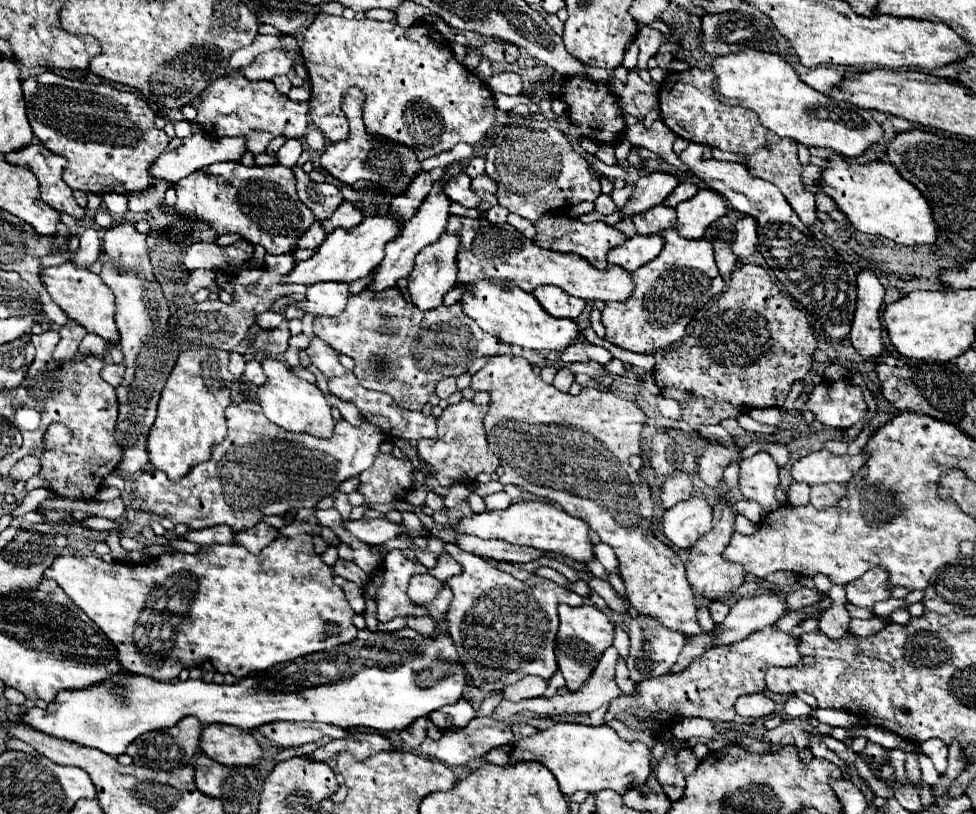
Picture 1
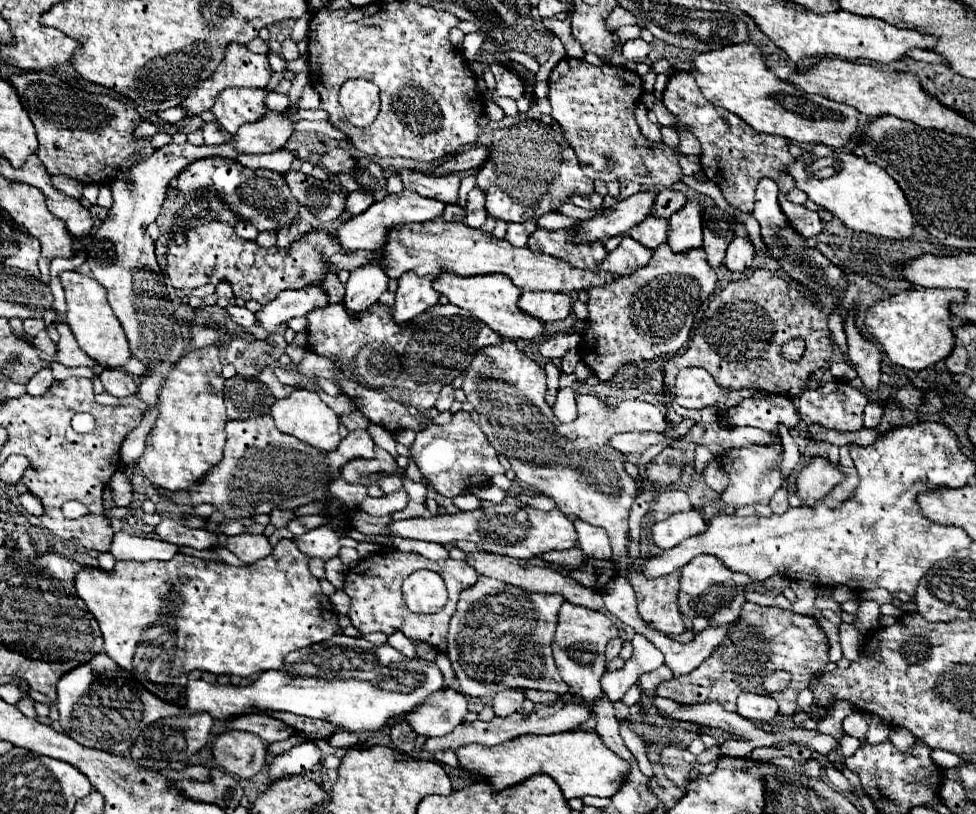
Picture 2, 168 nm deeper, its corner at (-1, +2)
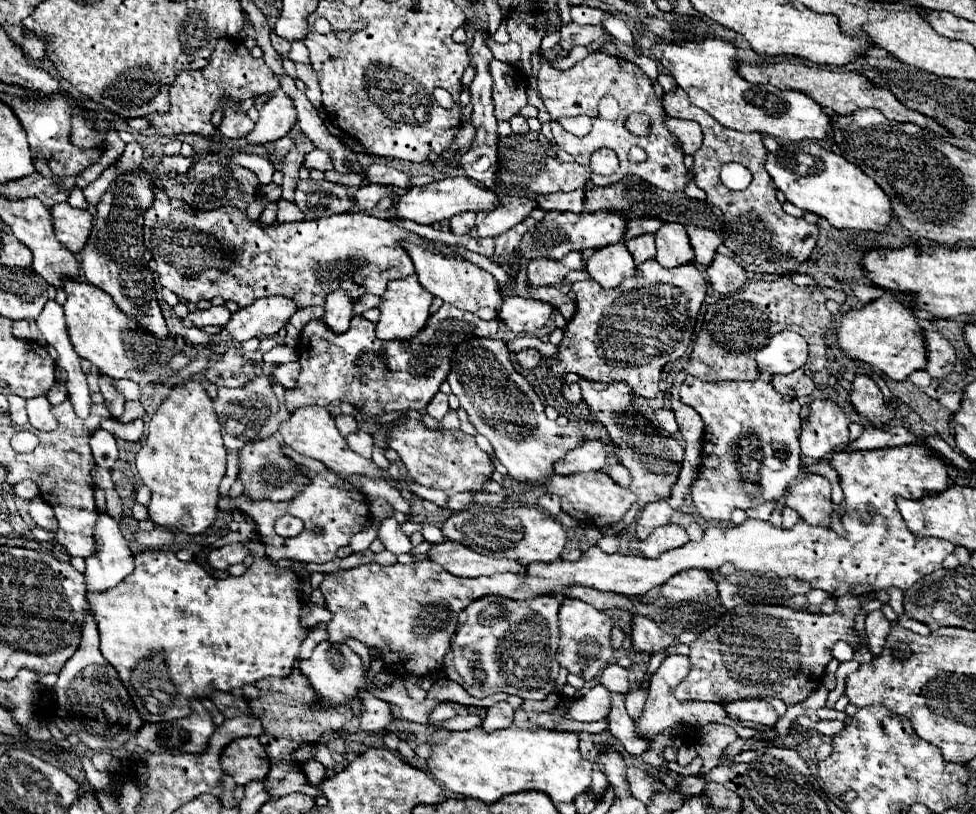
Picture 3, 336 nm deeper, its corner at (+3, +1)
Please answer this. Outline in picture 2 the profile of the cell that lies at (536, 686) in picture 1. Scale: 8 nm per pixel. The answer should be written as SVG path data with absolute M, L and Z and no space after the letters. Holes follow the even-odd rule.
M511 688L511 690L503 690L503 692L497 692L495 698L493 698L493 710L497 716L509 716L513 712L517 712L521 708L525 700L525 692L523 690L517 690L517 688Z

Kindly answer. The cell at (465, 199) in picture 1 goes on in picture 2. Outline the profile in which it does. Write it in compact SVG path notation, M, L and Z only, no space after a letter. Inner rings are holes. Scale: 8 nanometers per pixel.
M407 168L399 170L403 186L407 190L415 190L425 198L439 198L441 202L453 204L459 200L459 184L461 178L455 174L449 176L427 176L423 172L411 172Z

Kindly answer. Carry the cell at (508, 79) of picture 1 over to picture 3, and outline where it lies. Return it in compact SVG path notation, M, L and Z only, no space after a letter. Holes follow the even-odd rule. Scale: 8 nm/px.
M497 59L491 61L491 75L495 79L495 117L509 121L527 105L527 79L515 65Z

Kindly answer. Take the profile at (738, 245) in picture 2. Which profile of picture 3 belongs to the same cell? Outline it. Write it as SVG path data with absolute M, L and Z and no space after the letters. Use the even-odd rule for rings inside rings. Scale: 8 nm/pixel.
M715 255L713 263L707 269L707 277L711 287L721 295L737 293L747 279L743 267L725 255Z

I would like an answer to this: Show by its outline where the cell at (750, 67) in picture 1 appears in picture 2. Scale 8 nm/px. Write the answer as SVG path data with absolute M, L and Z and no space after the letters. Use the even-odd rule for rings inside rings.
M749 42L695 56L691 74L709 102L739 114L757 132L777 134L791 142L815 142L829 148L843 148L859 128L859 112L855 108L797 90L791 82L771 72L761 50Z

